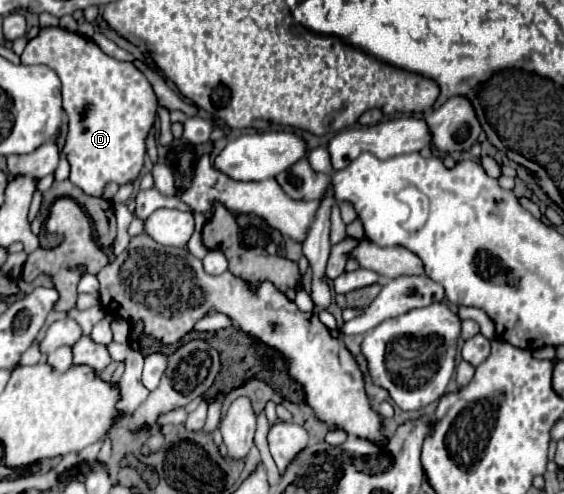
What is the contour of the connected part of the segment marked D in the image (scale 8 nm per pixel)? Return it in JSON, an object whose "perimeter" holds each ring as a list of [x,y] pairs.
{"perimeter":[[[41,28],[21,54],[23,64],[51,67],[63,84],[63,108],[69,118],[63,152],[71,164],[69,180],[85,194],[101,196],[107,182],[133,182],[145,158],[145,136],[155,124],[157,98],[145,74],[133,62],[107,56],[91,38],[65,28]]]}

